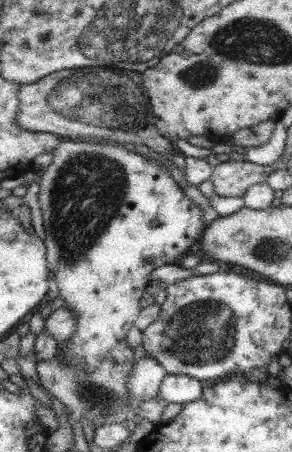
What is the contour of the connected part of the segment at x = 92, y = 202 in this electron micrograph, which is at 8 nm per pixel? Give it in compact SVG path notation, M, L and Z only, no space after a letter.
M62 139L52 154L54 156L52 163L41 170L43 176L39 183L40 191L38 193L38 203L42 211L46 232L47 266L55 271L55 278L52 283L55 288L59 289L59 297L65 301L64 306L75 311L78 316L77 330L61 344L60 352L63 353L69 364L86 369L90 366L97 366L101 362L101 355L111 350L117 341L126 338L128 331L134 327L141 310L139 307L140 298L150 285L149 273L157 267L177 263L178 258L182 258L182 255L190 249L191 245L200 240L206 224L202 219L202 210L198 204L184 194L182 182L172 177L170 173L161 170L156 164L149 162L144 155L129 152L126 148L116 146L116 143L106 145L105 142L93 140L84 140L78 143L78 141L68 139Z

